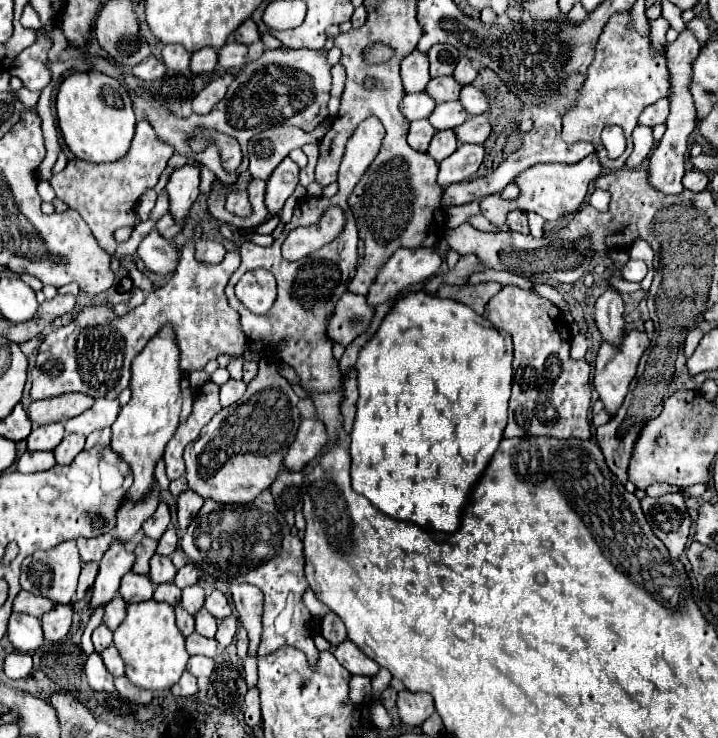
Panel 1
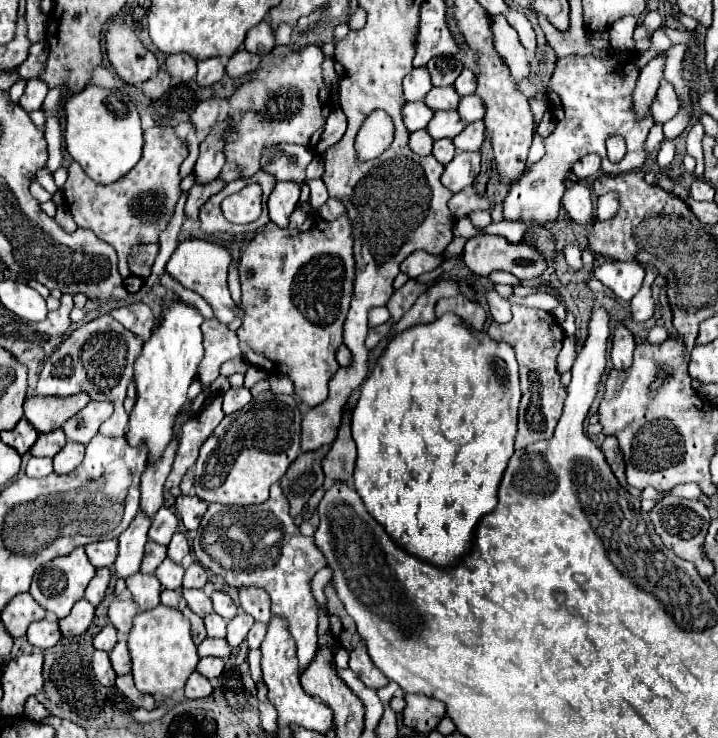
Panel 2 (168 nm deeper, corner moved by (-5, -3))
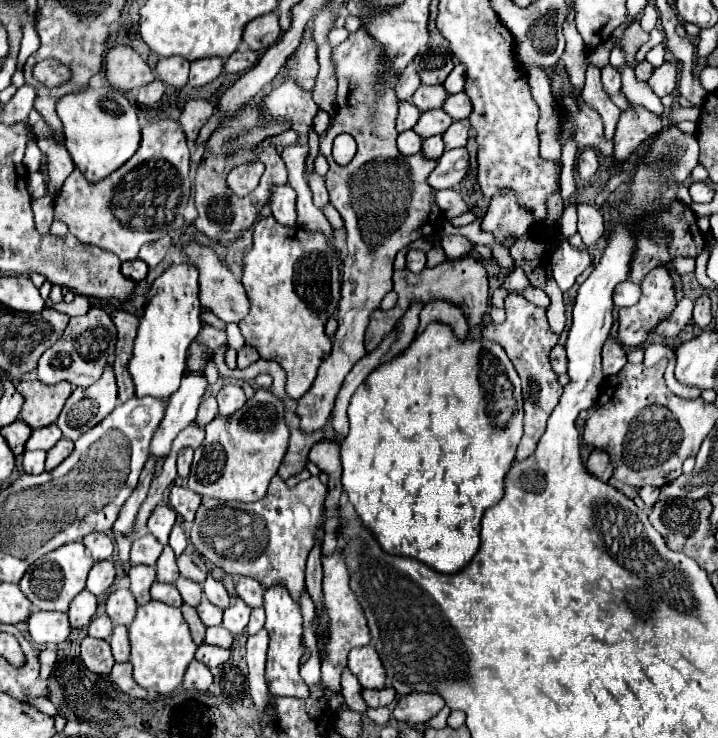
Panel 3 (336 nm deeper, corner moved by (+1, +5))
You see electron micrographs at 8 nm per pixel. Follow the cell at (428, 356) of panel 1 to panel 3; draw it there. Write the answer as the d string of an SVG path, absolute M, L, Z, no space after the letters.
M432 322L424 332L420 332L410 346L400 352L400 356L394 356L388 364L382 364L374 372L370 372L368 380L360 384L356 390L356 396L352 396L348 406L348 418L350 418L350 432L342 440L342 484L348 492L350 502L354 504L358 516L362 518L364 526L368 526L374 536L378 538L380 546L396 556L410 556L426 566L430 566L436 572L442 574L454 574L464 568L472 560L472 556L478 552L480 546L480 518L486 508L498 504L498 500L504 496L504 476L516 456L516 446L522 438L522 388L520 378L506 356L504 348L500 344L494 344L494 340L486 338L474 338L474 340L456 340L456 334L448 324Z

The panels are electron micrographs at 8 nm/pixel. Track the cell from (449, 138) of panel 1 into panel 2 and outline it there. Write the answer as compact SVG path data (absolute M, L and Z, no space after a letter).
M442 138L442 140L436 140L434 142L434 150L432 150L432 156L442 162L442 164L448 164L454 156L456 156L456 148L452 144L450 138Z

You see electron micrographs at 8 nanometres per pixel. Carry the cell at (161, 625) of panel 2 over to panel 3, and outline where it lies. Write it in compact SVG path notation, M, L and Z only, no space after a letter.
M150 600L148 604L138 606L134 622L128 626L130 632L130 662L134 666L134 680L142 688L154 688L158 694L170 694L180 682L194 660L196 644L190 636L188 624L182 618L178 608L168 604L160 604L158 600Z

